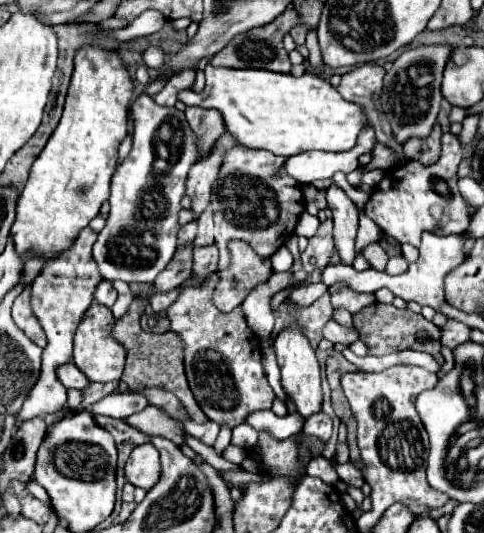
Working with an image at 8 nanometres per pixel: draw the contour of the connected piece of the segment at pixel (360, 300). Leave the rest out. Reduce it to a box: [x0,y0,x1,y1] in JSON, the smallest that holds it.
[331,288,376,313]

